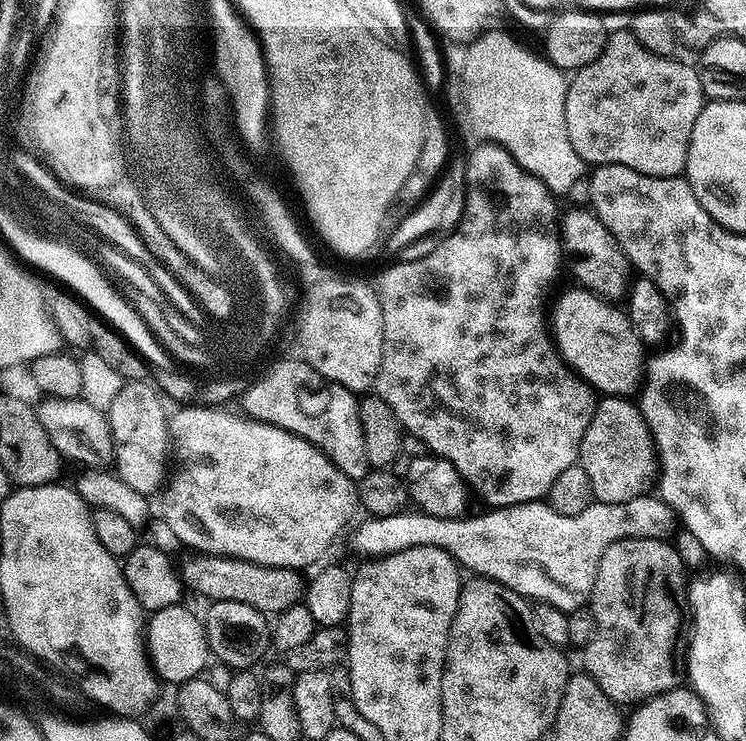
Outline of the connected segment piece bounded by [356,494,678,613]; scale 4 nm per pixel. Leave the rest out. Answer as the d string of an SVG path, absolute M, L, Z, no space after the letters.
M656 494L630 498L630 502L594 502L586 506L582 514L573 516L558 514L558 510L539 500L484 511L488 512L482 513L481 516L468 514L454 520L440 520L437 516L419 510L405 510L393 516L368 518L356 532L356 548L361 552L361 557L375 558L410 550L414 546L438 546L449 552L461 569L468 571L469 568L477 577L497 580L522 597L538 598L541 604L549 604L569 613L589 603L594 590L596 567L610 545L619 540L668 540L678 528L676 511Z

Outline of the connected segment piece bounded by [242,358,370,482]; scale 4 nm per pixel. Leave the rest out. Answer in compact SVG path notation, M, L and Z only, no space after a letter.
M280 358L269 367L254 386L244 392L243 411L251 419L273 424L308 440L342 470L353 482L366 478L370 465L366 458L366 442L360 421L360 402L357 393L327 380L318 370L311 368L307 360Z

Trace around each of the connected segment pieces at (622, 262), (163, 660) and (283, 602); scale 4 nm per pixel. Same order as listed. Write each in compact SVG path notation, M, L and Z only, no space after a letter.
M576 206L571 210L573 212L568 212L565 216L563 213L558 230L564 245L567 267L572 267L572 272L576 275L575 283L609 302L623 301L634 279L634 269L628 263L628 256L595 212L584 206Z
M183 603L166 606L151 613L146 624L146 647L150 653L150 663L159 679L169 685L179 686L188 680L197 679L210 661L204 621L184 607Z
M198 554L180 570L184 586L206 597L207 601L243 602L267 616L277 616L290 606L299 603L306 591L306 580L299 569L290 567L268 567L230 559L228 556Z

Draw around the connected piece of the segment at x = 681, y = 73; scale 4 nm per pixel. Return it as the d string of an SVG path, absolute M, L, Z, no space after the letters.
M631 30L613 31L602 54L590 66L571 73L566 94L566 134L570 134L570 142L585 165L617 164L630 166L638 174L670 178L683 173L690 133L705 103L700 74L693 65L691 68L683 64L680 58L650 54L636 41Z

